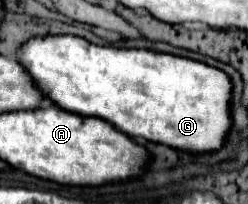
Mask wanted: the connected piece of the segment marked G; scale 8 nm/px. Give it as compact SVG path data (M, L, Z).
M70 34L34 36L18 48L16 58L22 64L22 68L30 74L34 86L52 104L80 116L102 118L128 136L140 136L144 140L168 144L172 148L188 152L212 152L222 146L224 136L230 128L230 114L228 114L228 102L232 94L230 78L222 70L212 68L198 60L144 48L138 50L138 48L96 46L84 38Z

